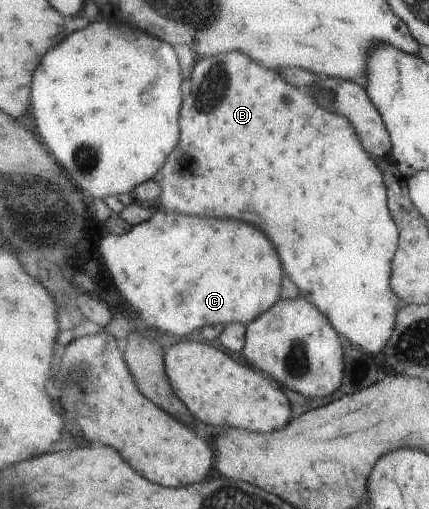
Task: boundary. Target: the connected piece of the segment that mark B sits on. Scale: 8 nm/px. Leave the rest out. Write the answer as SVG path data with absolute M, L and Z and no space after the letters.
M230 52L212 58L198 60L192 76L192 98L184 102L188 112L180 114L180 130L182 138L176 146L176 152L168 157L167 163L153 179L162 187L160 204L168 211L176 211L185 215L208 214L214 218L236 218L236 220L250 220L250 224L258 226L270 240L276 244L280 252L280 260L284 260L284 272L292 278L300 292L300 296L312 301L331 320L335 329L350 345L364 348L372 354L382 356L387 344L391 342L396 328L396 319L403 306L401 298L392 290L393 264L399 251L399 227L386 204L387 188L384 186L383 172L374 164L374 160L364 150L360 138L352 128L353 124L345 117L329 110L324 110L316 104L314 96L290 86L282 76L274 70L268 70L256 62L252 62L244 52Z

